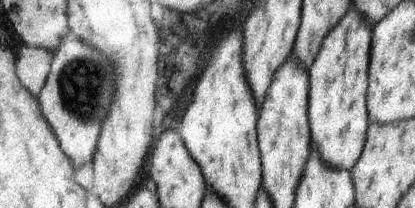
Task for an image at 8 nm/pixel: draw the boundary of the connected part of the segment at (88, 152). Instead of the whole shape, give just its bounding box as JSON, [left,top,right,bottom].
[38,32,116,167]

